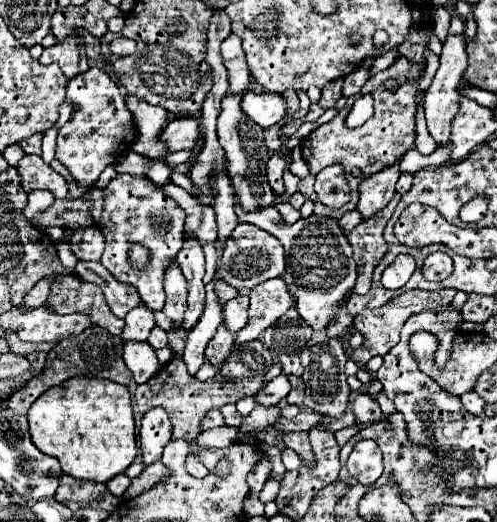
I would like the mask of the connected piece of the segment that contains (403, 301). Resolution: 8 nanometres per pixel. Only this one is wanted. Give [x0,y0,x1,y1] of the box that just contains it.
[352,288,456,364]

